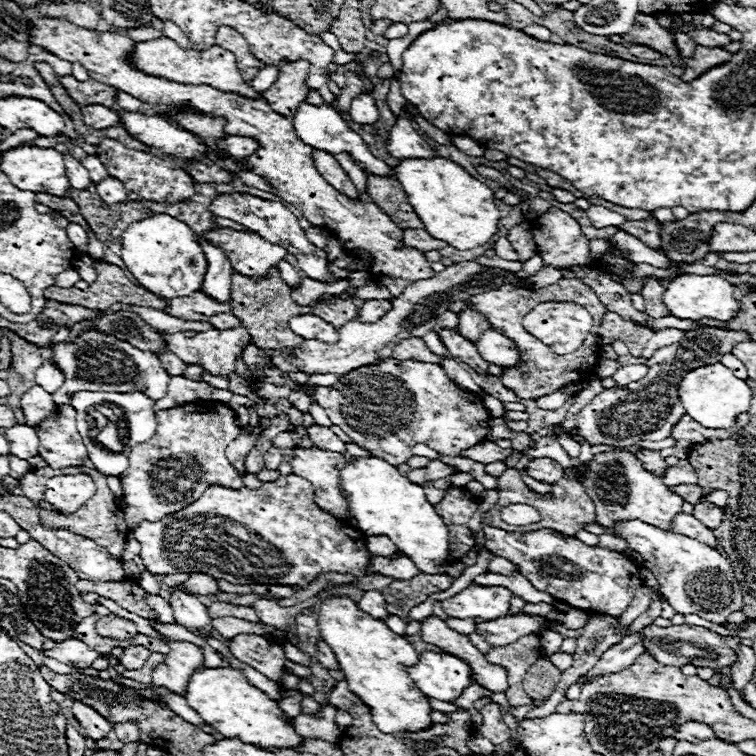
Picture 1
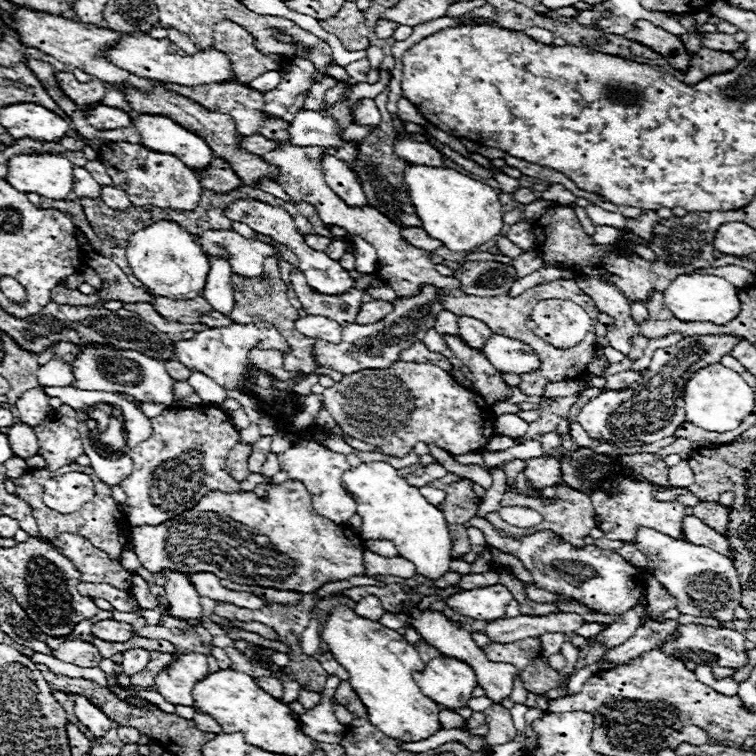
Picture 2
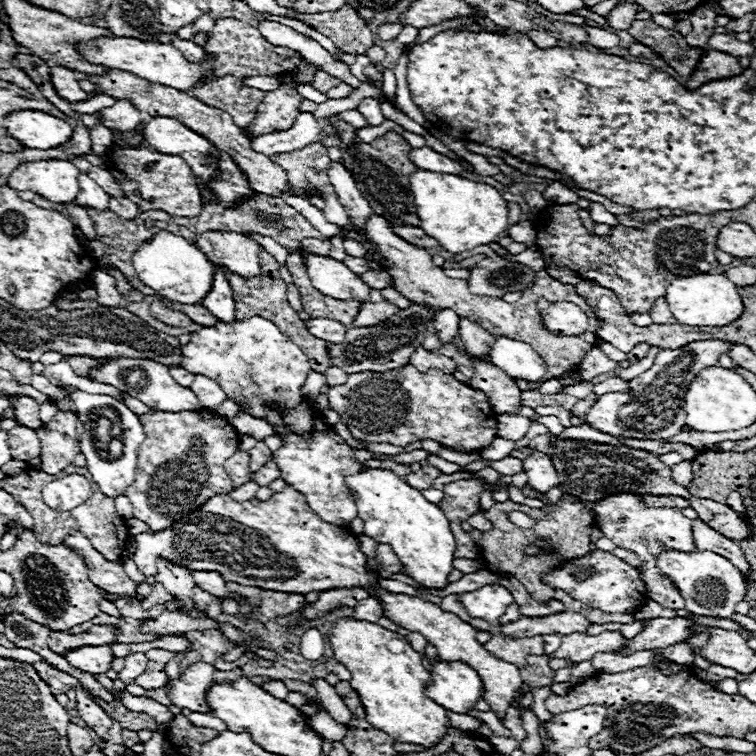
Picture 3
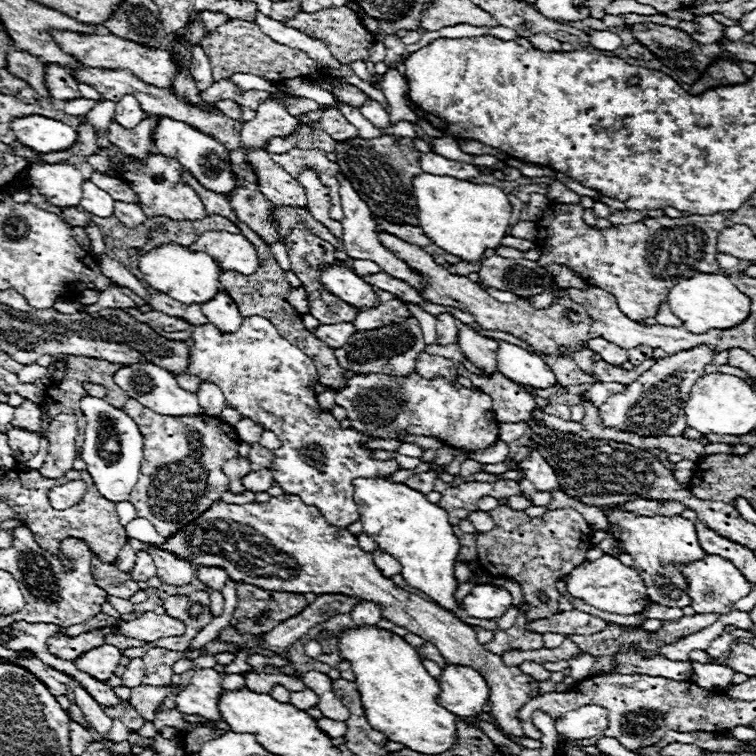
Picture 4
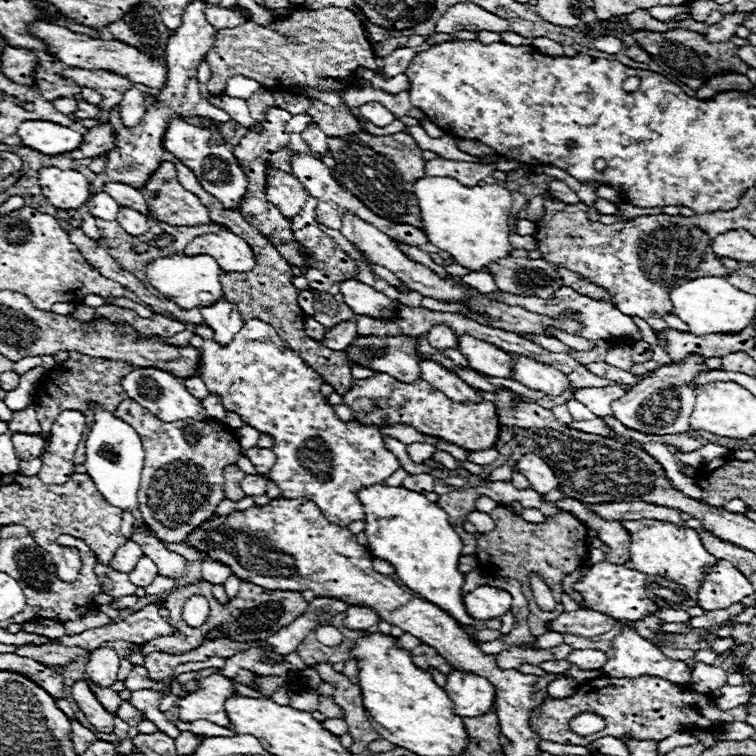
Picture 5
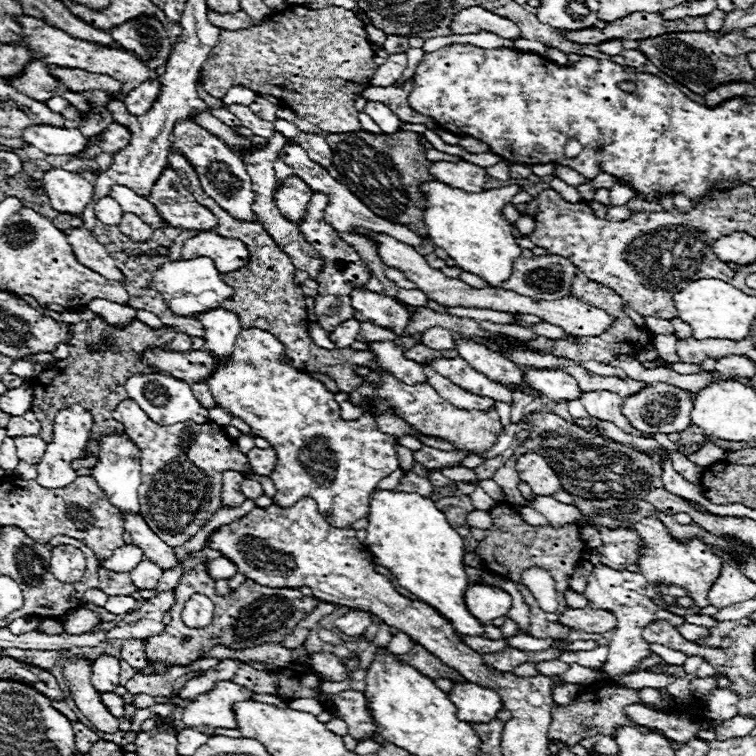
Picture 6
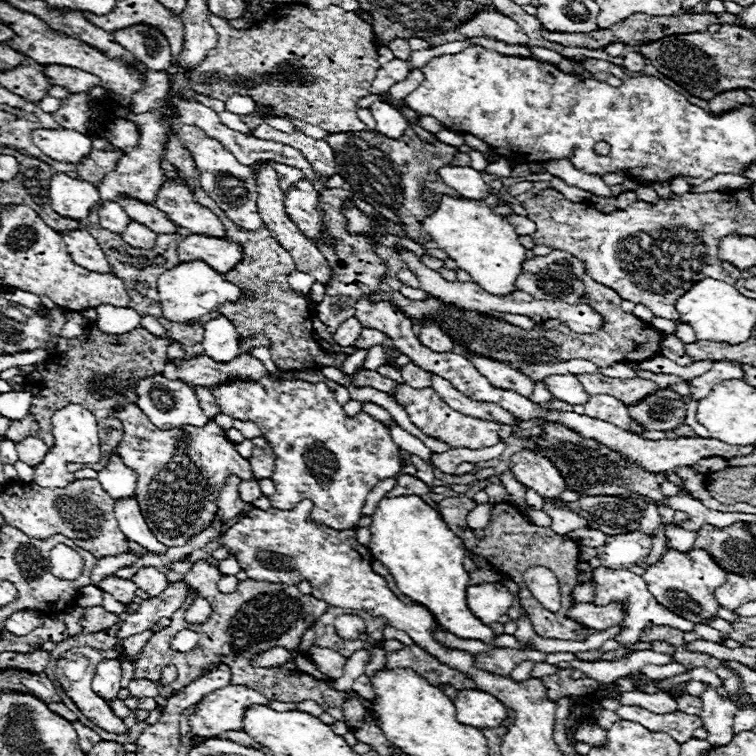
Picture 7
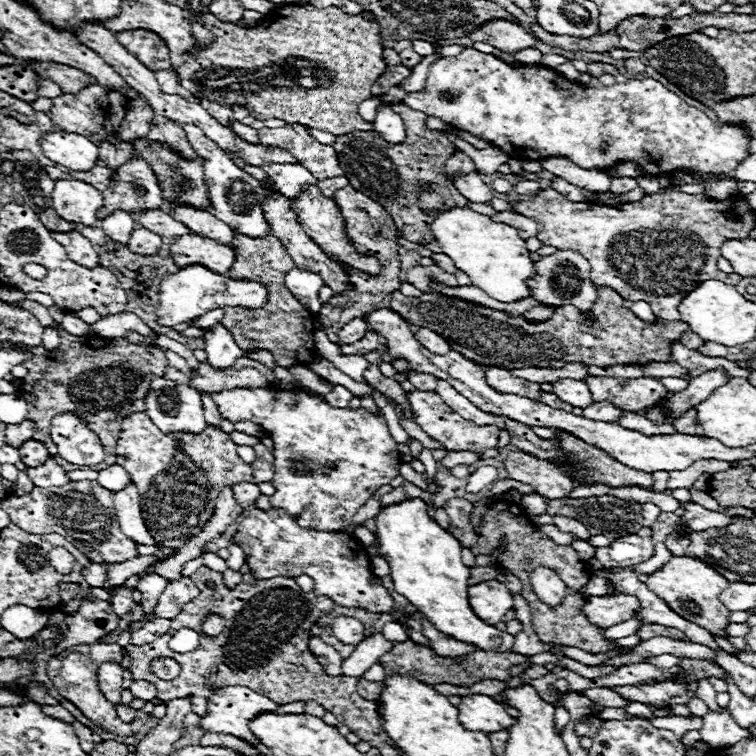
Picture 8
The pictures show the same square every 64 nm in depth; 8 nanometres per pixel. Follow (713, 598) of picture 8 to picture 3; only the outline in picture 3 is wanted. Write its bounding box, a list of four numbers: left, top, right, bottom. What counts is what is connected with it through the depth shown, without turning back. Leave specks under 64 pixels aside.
[594,494,696,610]

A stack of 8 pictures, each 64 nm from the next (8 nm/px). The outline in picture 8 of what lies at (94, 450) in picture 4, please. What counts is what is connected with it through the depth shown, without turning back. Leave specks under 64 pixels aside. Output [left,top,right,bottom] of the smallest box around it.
[98,464,130,492]

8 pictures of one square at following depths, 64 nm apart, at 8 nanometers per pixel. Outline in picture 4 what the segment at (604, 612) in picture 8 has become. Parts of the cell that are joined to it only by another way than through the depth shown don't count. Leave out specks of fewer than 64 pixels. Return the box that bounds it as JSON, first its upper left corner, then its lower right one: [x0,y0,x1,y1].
[526,610,610,636]

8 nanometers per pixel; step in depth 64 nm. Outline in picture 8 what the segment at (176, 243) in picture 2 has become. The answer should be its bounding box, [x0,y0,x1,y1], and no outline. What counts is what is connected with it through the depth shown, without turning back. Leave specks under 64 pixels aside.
[158,264,268,326]

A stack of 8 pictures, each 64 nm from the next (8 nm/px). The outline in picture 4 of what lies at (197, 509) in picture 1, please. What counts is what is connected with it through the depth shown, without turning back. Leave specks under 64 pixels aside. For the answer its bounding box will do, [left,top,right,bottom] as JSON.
[130,494,540,736]

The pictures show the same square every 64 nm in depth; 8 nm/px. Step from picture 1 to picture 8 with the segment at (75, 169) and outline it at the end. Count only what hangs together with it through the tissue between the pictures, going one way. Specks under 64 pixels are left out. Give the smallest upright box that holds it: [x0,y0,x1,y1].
[98,212,138,246]

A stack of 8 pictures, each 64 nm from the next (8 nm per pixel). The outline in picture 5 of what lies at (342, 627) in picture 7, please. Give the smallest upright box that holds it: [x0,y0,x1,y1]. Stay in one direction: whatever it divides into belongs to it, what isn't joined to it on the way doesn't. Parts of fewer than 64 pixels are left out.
[342,606,380,630]

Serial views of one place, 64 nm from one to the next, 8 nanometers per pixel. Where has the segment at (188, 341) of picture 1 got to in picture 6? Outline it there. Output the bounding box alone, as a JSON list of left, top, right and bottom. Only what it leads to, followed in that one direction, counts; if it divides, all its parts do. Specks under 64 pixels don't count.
[206,328,400,528]

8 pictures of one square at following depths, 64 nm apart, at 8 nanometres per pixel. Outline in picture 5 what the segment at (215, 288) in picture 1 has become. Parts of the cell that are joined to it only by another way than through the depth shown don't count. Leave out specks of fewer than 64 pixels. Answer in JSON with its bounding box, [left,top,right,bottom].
[202,298,244,344]

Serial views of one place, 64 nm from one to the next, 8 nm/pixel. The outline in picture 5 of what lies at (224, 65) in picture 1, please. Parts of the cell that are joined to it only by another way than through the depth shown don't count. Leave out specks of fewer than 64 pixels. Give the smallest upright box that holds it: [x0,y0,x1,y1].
[28,22,166,90]

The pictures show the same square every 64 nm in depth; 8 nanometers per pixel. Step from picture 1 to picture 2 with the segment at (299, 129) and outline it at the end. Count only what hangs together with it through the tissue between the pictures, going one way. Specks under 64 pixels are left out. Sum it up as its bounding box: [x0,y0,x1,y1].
[288,110,342,146]

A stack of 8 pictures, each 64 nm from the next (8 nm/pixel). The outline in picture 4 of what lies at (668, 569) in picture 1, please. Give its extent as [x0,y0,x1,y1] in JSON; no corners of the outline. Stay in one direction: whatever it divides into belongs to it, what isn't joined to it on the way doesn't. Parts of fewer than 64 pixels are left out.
[684,554,752,614]

